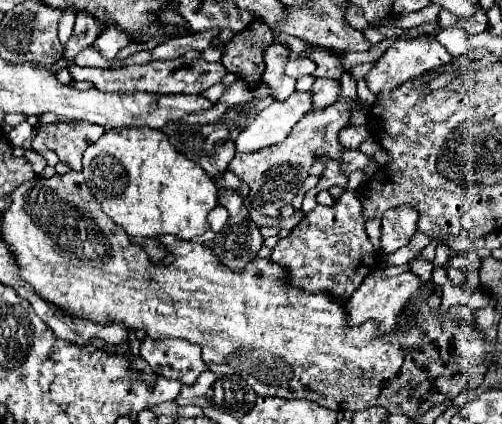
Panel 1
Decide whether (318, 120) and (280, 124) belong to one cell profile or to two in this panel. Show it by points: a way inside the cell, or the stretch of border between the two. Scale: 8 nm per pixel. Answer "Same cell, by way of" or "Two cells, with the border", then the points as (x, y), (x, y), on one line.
Two cells, with the border (237, 152), (253, 153), (258, 151), (258, 149), (280, 144), (288, 137), (292, 129), (295, 129), (300, 119), (313, 110)

